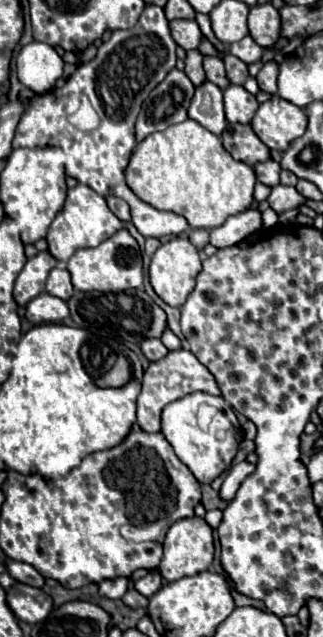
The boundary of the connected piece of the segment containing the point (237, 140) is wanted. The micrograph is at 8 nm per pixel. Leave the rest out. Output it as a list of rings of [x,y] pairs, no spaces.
[[[228,123],[222,133],[222,141],[224,141],[226,151],[242,163],[254,165],[270,157],[270,149],[256,137],[250,125],[242,125],[242,123],[230,125]]]

